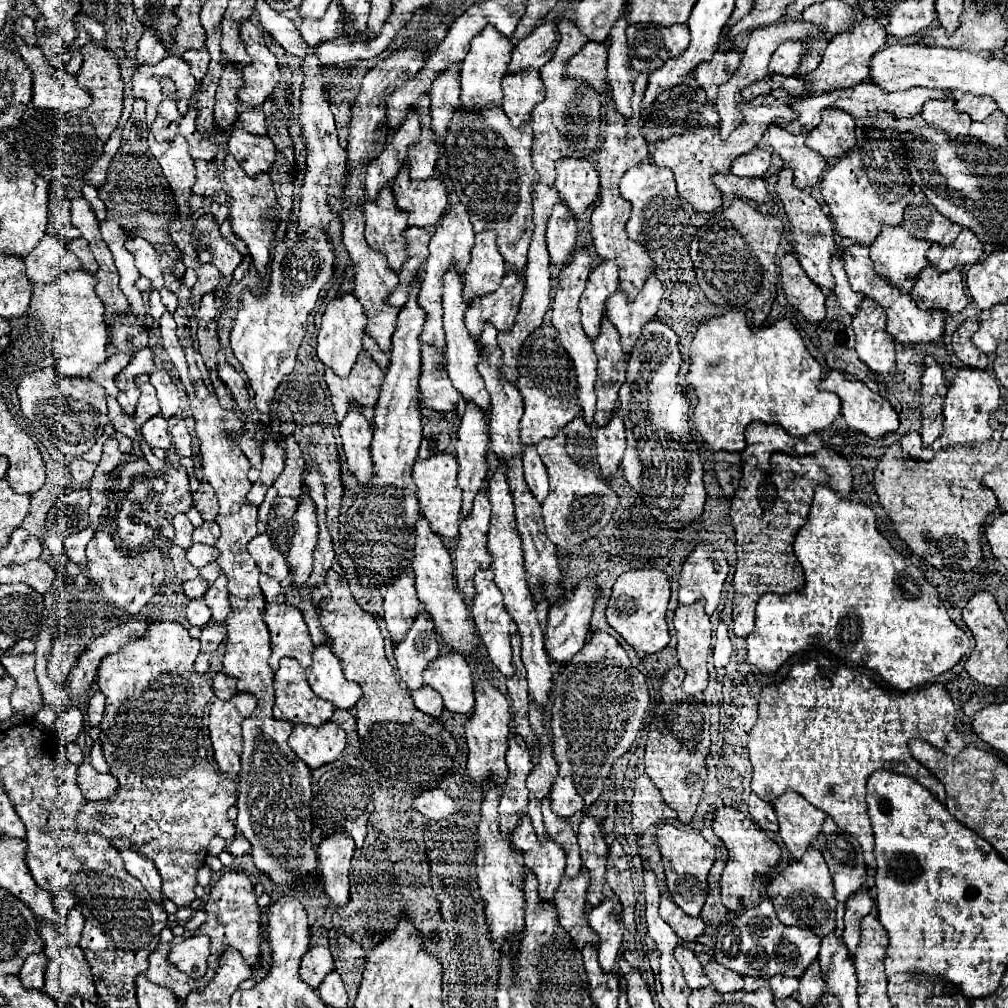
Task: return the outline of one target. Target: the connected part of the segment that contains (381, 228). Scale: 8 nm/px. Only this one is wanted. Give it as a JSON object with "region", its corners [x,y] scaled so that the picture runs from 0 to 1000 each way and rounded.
{"region":[[[388,185],[380,187],[378,194],[372,200],[362,200],[362,218],[364,242],[384,256],[386,268],[390,268],[392,272],[398,270],[404,258],[400,236],[404,214],[402,210],[394,208]]]}

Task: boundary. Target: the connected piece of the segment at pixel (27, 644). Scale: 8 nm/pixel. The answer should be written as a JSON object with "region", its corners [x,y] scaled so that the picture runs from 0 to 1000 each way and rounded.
{"region":[[[34,634],[19,635],[13,642],[8,644],[5,649],[18,650],[20,648],[33,648],[35,645]]]}

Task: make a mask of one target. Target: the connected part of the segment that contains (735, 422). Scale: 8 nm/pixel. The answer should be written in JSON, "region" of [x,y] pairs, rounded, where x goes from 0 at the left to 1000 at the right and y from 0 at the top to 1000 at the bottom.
{"region":[[[721,310],[709,313],[693,323],[686,341],[686,363],[682,369],[682,383],[691,393],[691,405],[688,419],[691,429],[703,440],[705,446],[737,448],[739,446],[739,425],[747,417],[771,419],[785,433],[801,433],[818,427],[834,409],[834,399],[824,389],[814,389],[814,363],[801,349],[795,331],[785,317],[771,317],[765,323],[747,323],[737,310]]]}

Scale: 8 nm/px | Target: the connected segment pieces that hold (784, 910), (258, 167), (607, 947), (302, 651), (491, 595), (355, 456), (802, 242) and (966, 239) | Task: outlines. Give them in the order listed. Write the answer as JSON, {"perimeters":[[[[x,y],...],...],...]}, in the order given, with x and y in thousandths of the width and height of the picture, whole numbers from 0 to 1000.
{"perimeters":[[[[803,839],[803,845],[799,845],[793,853],[789,851],[783,853],[783,859],[763,873],[761,887],[777,917],[805,923],[811,929],[820,929],[828,921],[828,899],[830,899],[824,879],[826,879],[824,867],[814,845]]],[[[231,127],[225,145],[247,175],[267,171],[273,161],[273,145],[267,135],[251,135],[243,127]]],[[[600,891],[592,901],[582,907],[584,919],[594,929],[594,958],[598,964],[610,962],[610,952],[614,946],[616,931],[618,931],[618,915],[616,915],[616,897],[612,891]]],[[[265,599],[261,615],[269,627],[269,665],[273,667],[277,655],[283,651],[297,655],[301,663],[307,663],[311,637],[299,607],[287,599]]],[[[487,563],[473,567],[469,571],[469,579],[473,583],[473,591],[469,595],[467,607],[469,607],[469,615],[473,619],[473,627],[477,629],[477,635],[483,641],[483,647],[485,647],[487,657],[493,661],[493,665],[499,671],[505,671],[507,673],[509,667],[511,667],[509,661],[507,661],[507,629],[511,629],[509,613],[505,613],[503,607],[501,607],[501,599],[497,595],[497,587],[489,579],[489,567],[487,567]]],[[[348,405],[342,413],[342,417],[336,423],[338,429],[338,440],[342,448],[342,458],[346,468],[354,474],[356,480],[364,482],[370,472],[370,456],[368,456],[368,435],[370,425],[368,421],[354,409],[354,405]]],[[[783,167],[773,169],[771,173],[773,181],[769,183],[769,190],[777,200],[777,208],[781,212],[783,218],[783,232],[781,232],[781,240],[787,244],[787,250],[791,252],[791,258],[795,262],[795,266],[801,270],[801,274],[816,288],[826,288],[826,274],[822,268],[824,262],[824,248],[828,244],[826,240],[826,222],[822,218],[822,214],[816,212],[814,202],[801,190],[801,188],[793,188],[787,185],[787,171]]],[[[955,228],[943,244],[938,246],[932,242],[924,242],[920,250],[922,260],[932,268],[963,264],[971,260],[973,254],[975,254],[975,242],[963,228]]]]}

